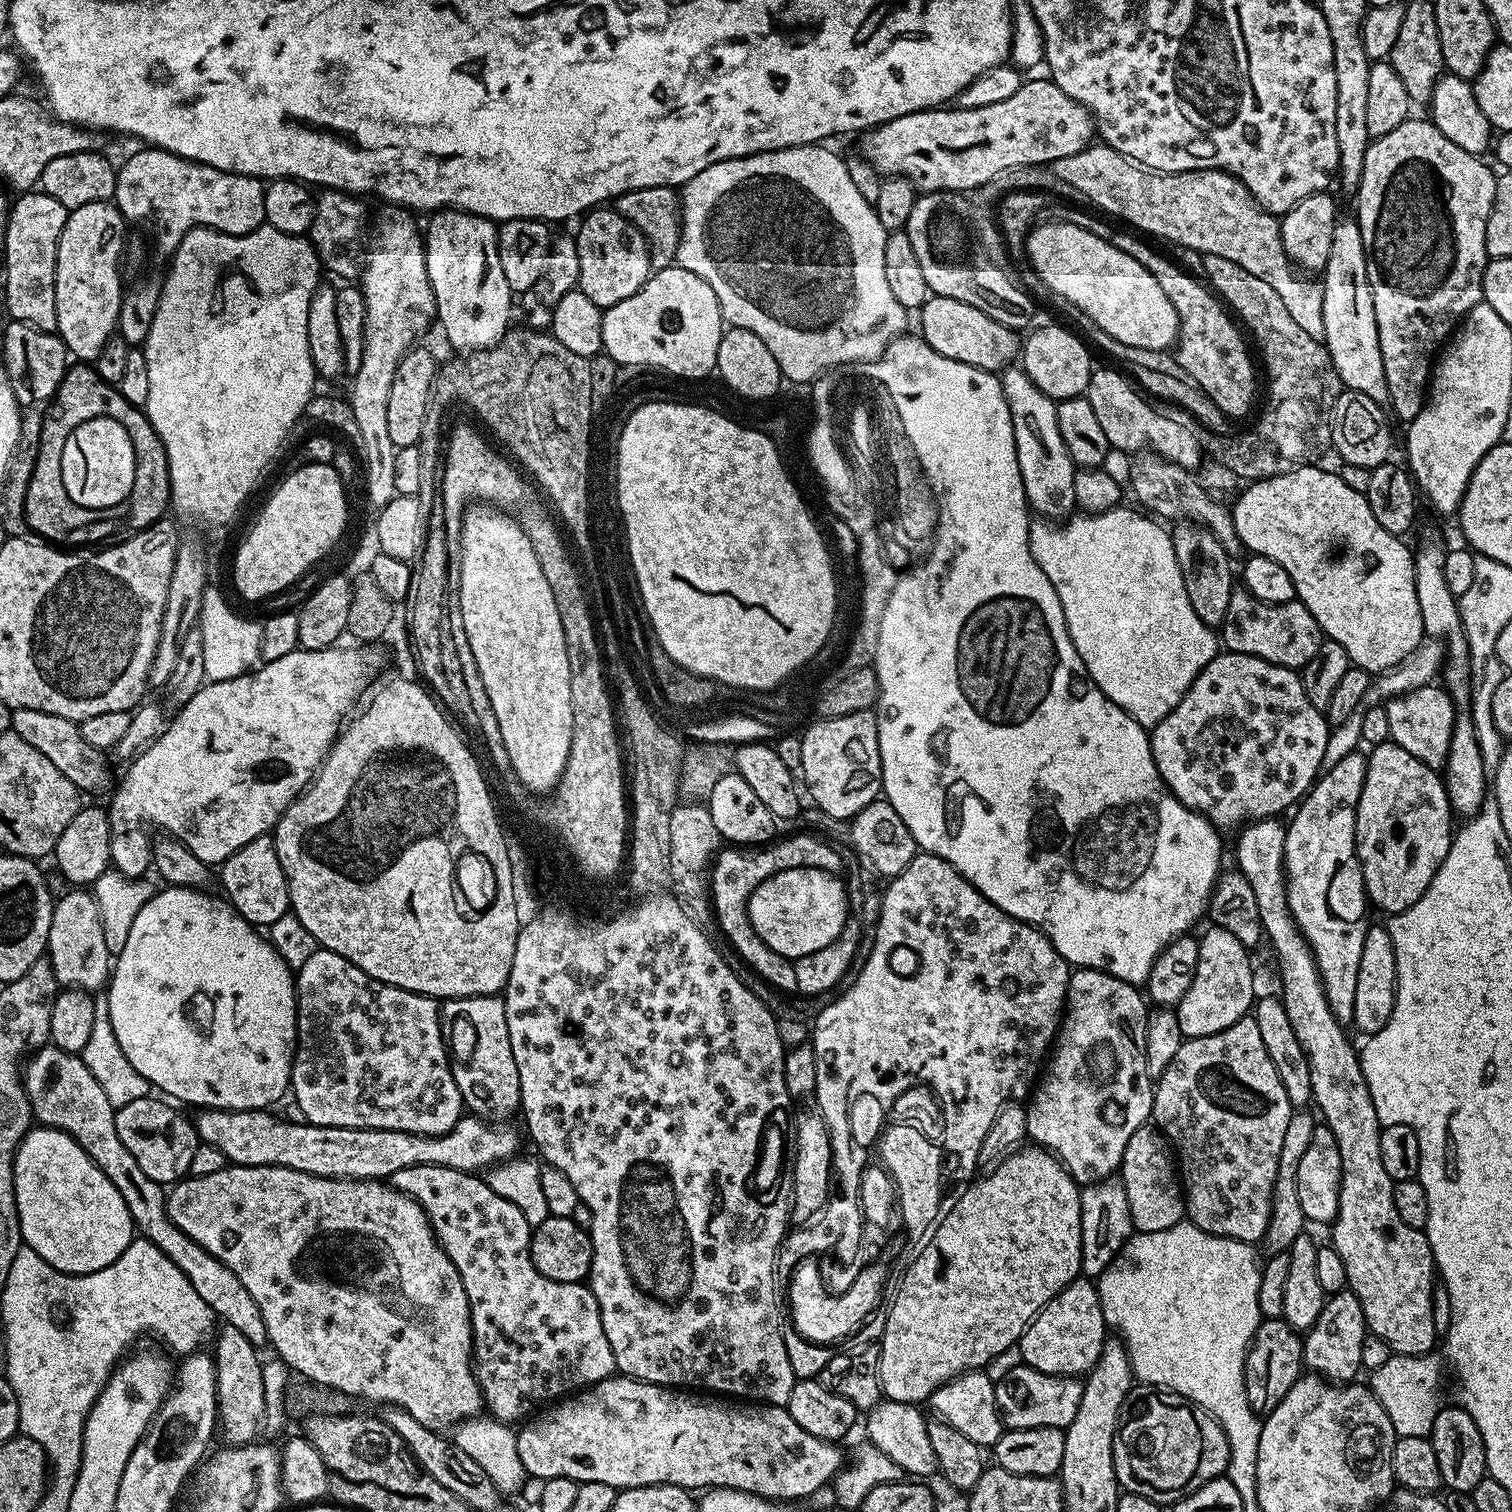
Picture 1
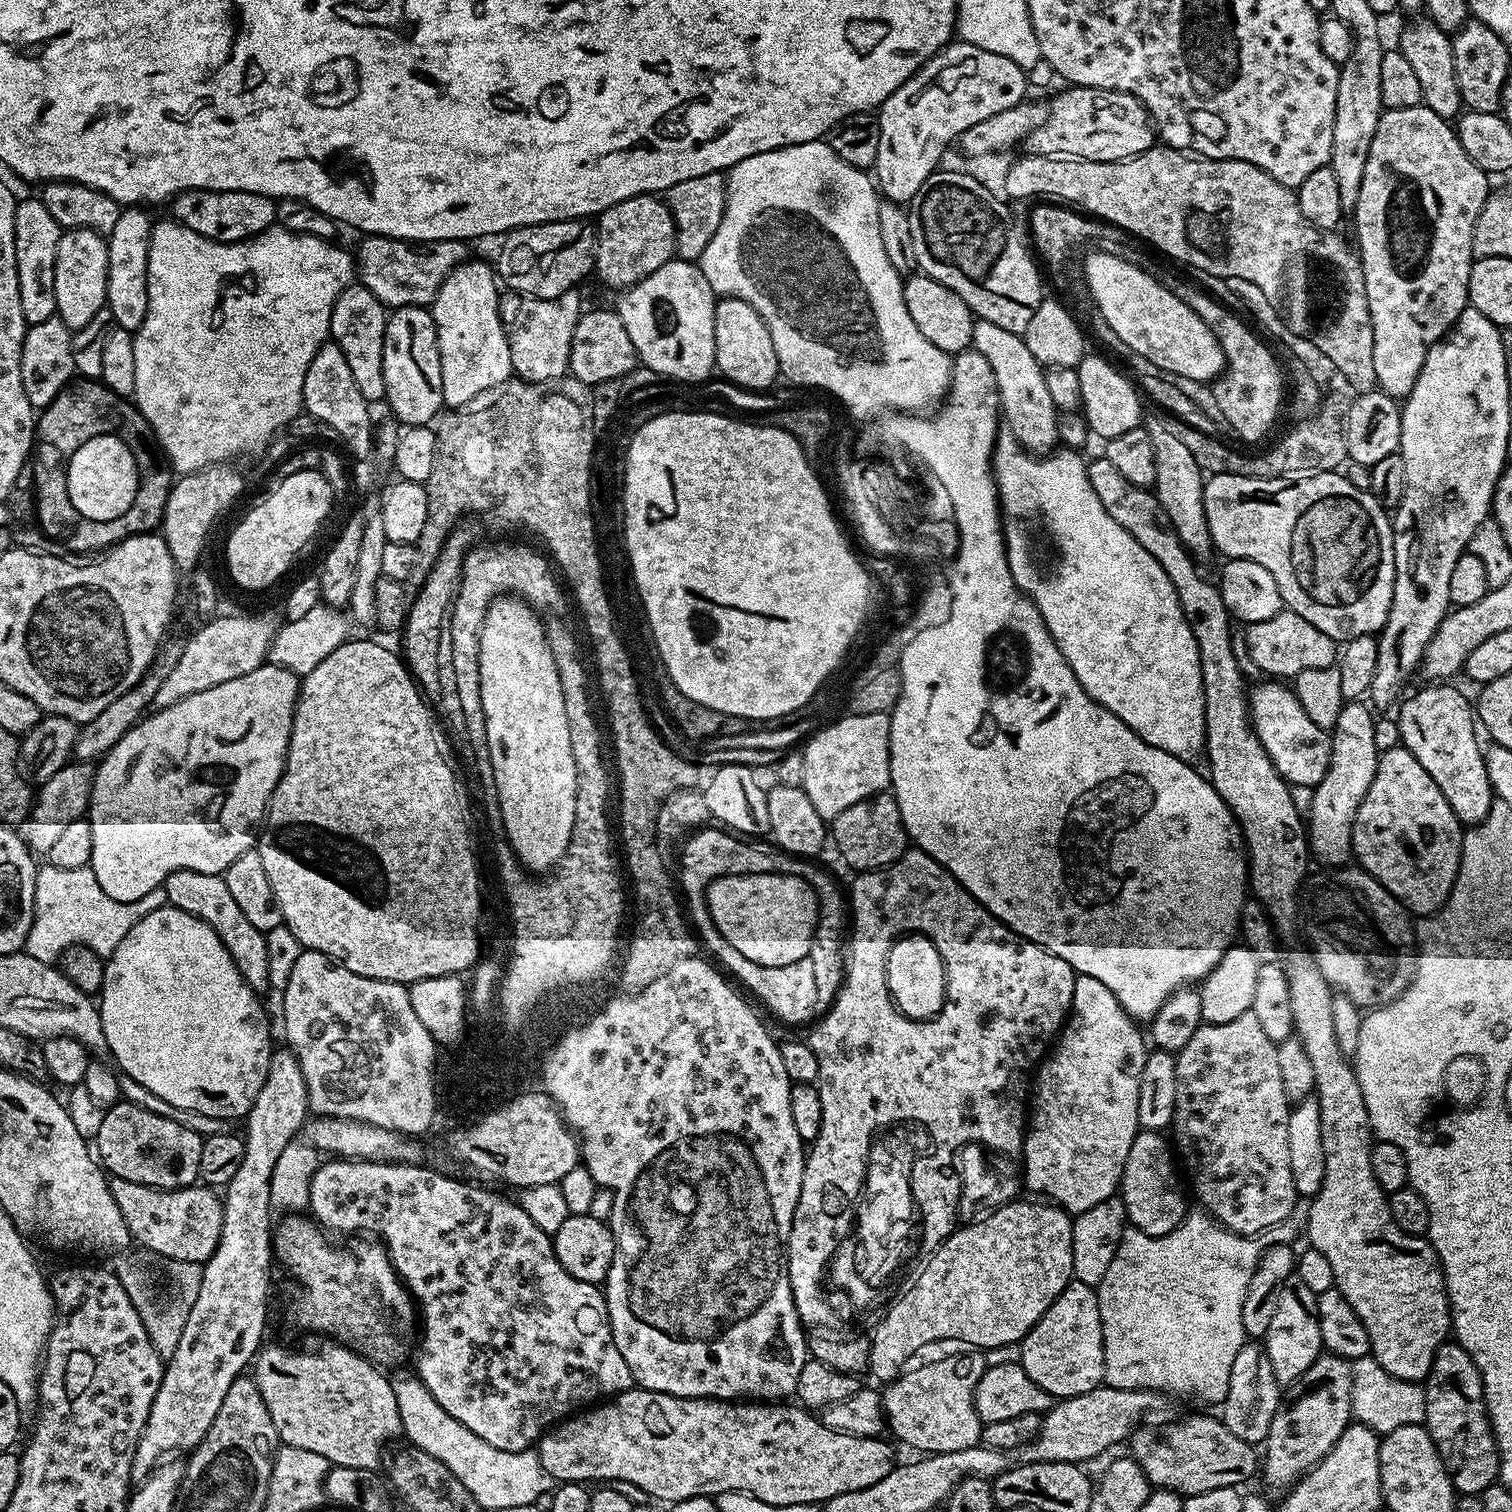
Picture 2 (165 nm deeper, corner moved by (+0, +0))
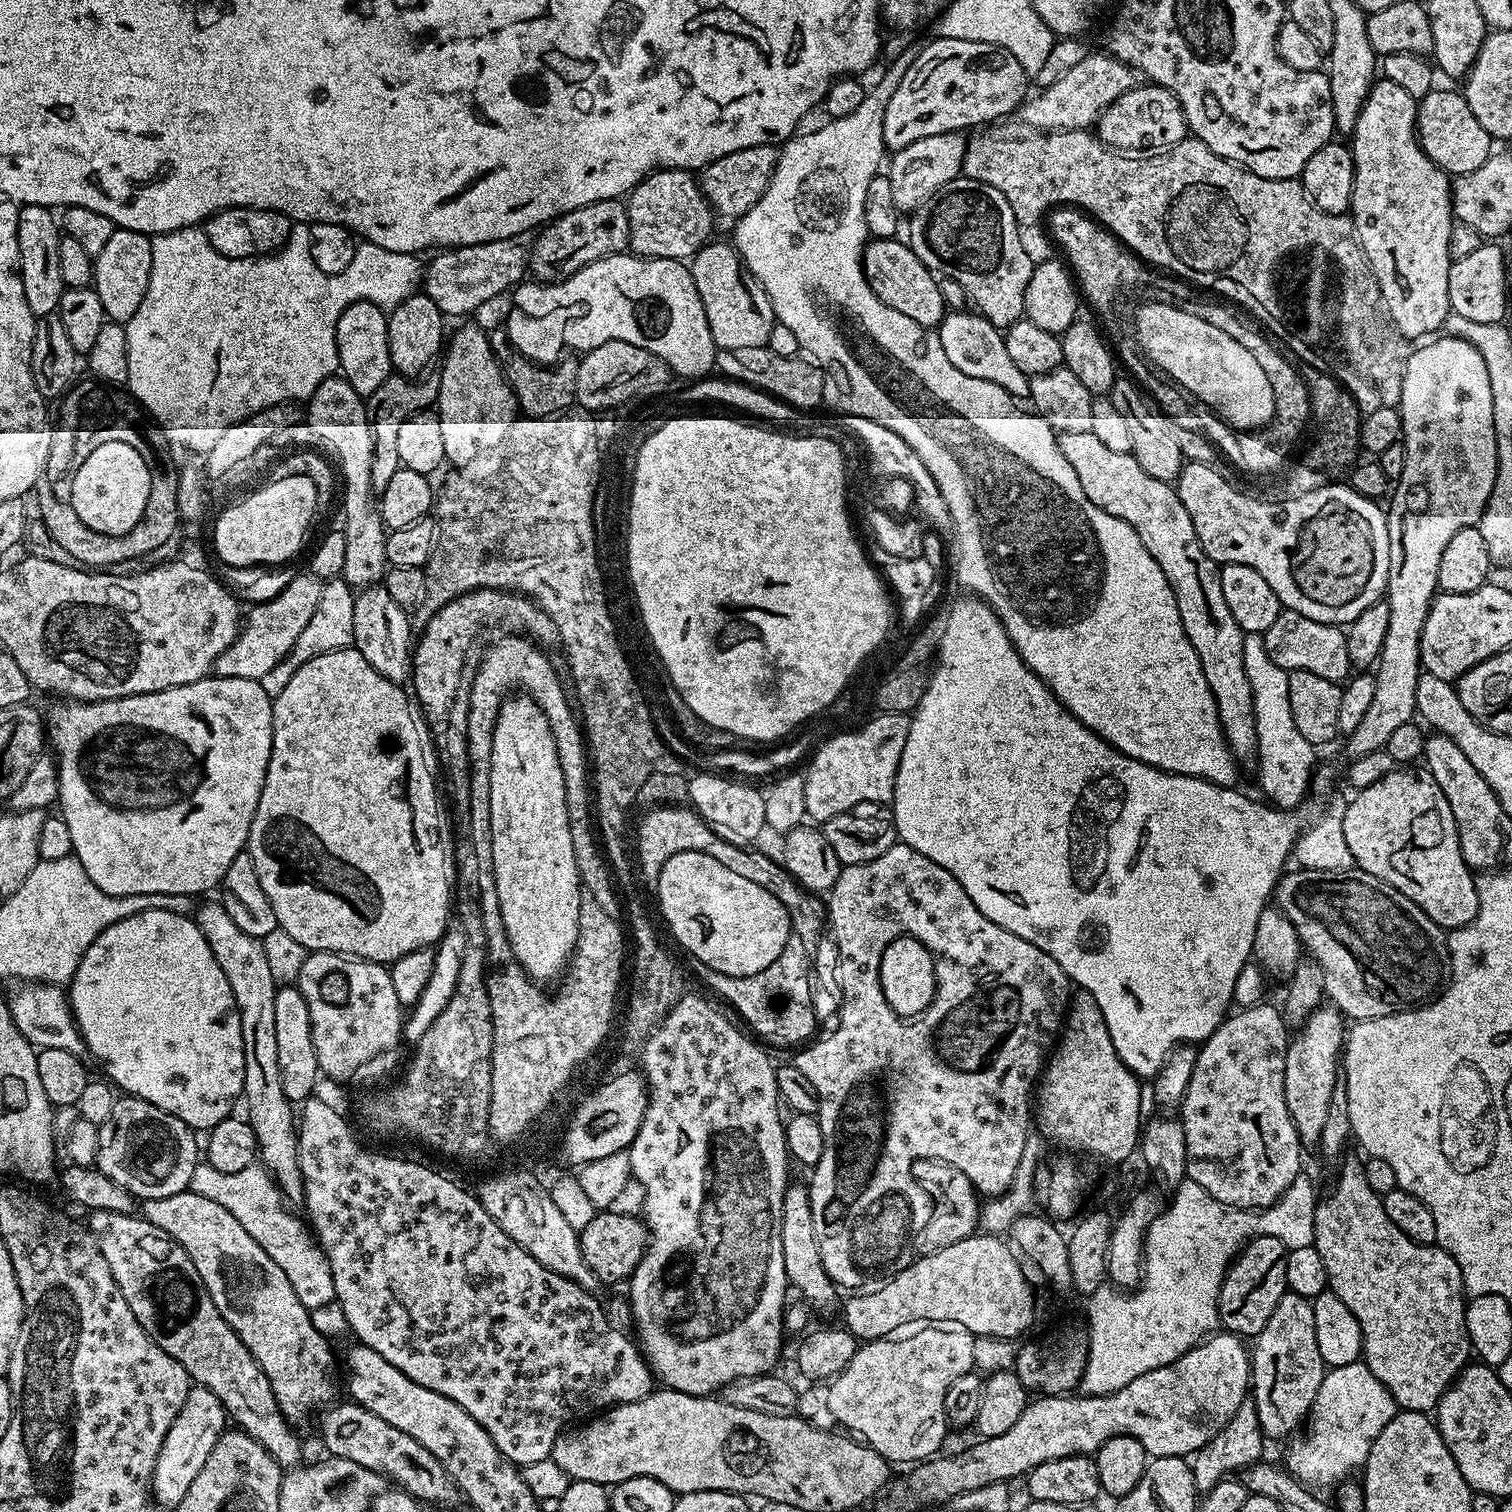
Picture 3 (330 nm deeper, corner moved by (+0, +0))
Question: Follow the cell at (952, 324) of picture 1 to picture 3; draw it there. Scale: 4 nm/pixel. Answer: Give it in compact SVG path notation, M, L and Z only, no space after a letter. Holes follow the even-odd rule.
M869 239L864 246L864 276L874 294L886 302L886 306L898 310L898 314L906 314L906 318L914 318L914 322L921 324L925 330L939 329L946 315L940 280L916 257L903 239Z

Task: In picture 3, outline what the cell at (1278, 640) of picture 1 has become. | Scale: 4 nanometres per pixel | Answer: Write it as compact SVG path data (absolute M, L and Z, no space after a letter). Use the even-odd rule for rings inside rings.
M1282 610L1263 635L1266 652L1271 661L1287 669L1288 672L1310 670L1322 678L1344 682L1349 679L1353 671L1350 653L1346 648L1346 632L1343 627L1314 622L1314 618L1306 618L1291 610Z

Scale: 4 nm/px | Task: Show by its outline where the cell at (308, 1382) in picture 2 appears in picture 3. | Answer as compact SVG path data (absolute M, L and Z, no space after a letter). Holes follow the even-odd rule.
M189 1190L170 1194L170 1198L143 1201L142 1207L143 1219L158 1226L190 1254L190 1262L214 1298L218 1314L226 1318L270 1378L274 1398L289 1424L300 1426L315 1404L332 1396L332 1348L329 1337L311 1324L310 1309L294 1294L290 1278L246 1234L242 1222L226 1206L218 1206L214 1198Z

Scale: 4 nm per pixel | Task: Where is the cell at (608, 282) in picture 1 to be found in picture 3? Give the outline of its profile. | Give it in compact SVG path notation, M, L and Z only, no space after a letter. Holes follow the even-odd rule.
M662 168L651 172L627 193L626 203L630 218L628 248L637 256L688 262L709 243L714 213L691 171Z

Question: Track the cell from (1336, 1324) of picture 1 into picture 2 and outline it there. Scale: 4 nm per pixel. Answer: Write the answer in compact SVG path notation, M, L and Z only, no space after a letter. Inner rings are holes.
M1330 1351L1321 1354L1310 1370L1306 1370L1302 1378L1290 1385L1289 1392L1292 1393L1283 1397L1262 1445L1262 1492L1269 1501L1283 1500L1311 1468L1315 1468L1322 1458L1326 1458L1326 1454L1330 1454L1334 1442L1338 1442L1348 1425L1353 1423L1353 1390L1351 1363Z

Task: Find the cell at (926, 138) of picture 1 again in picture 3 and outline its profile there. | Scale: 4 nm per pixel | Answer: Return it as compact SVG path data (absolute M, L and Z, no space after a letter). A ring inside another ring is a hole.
M1144 82L1131 88L1129 92L1122 94L1122 98L1114 98L1114 102L1106 106L1104 113L1096 121L1094 132L1103 144L1125 154L1160 154L1165 150L1171 150L1175 144L1182 142L1189 135L1188 123L1178 98L1170 90L1151 82Z

